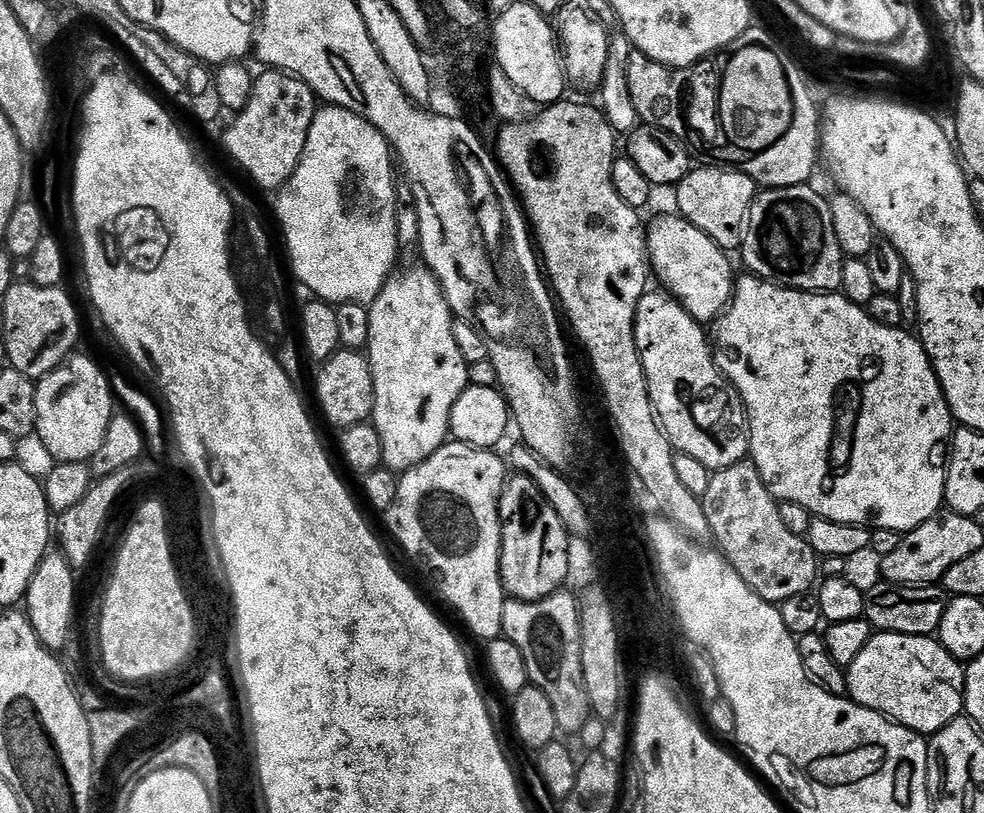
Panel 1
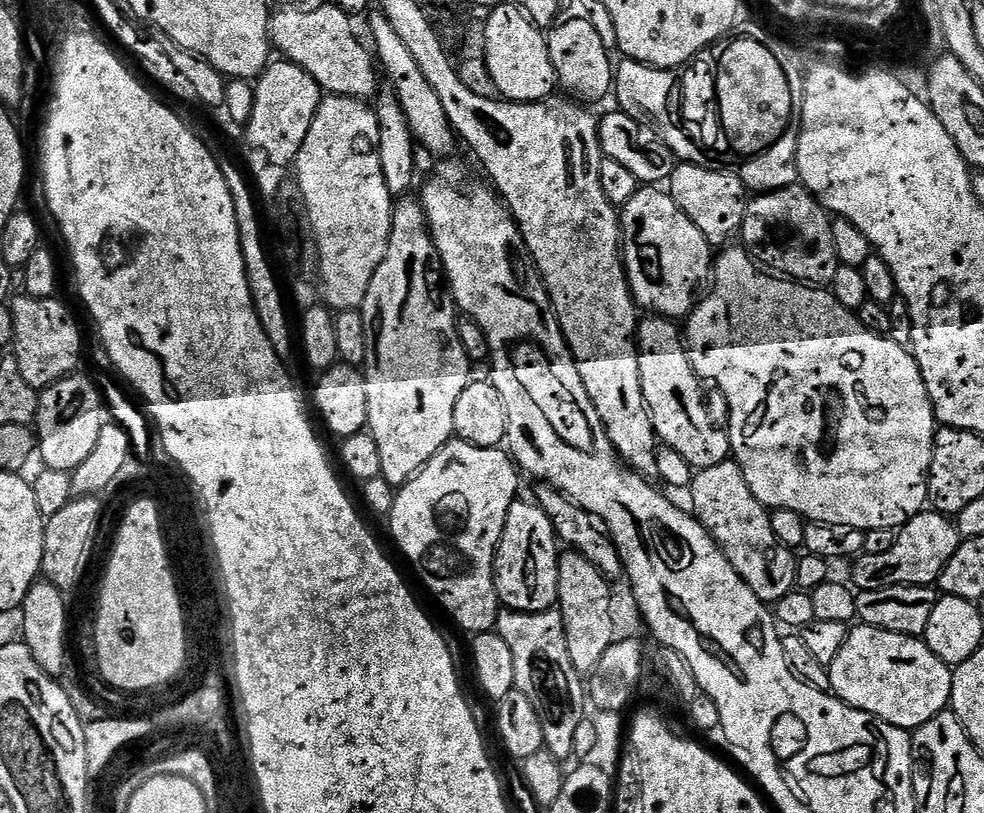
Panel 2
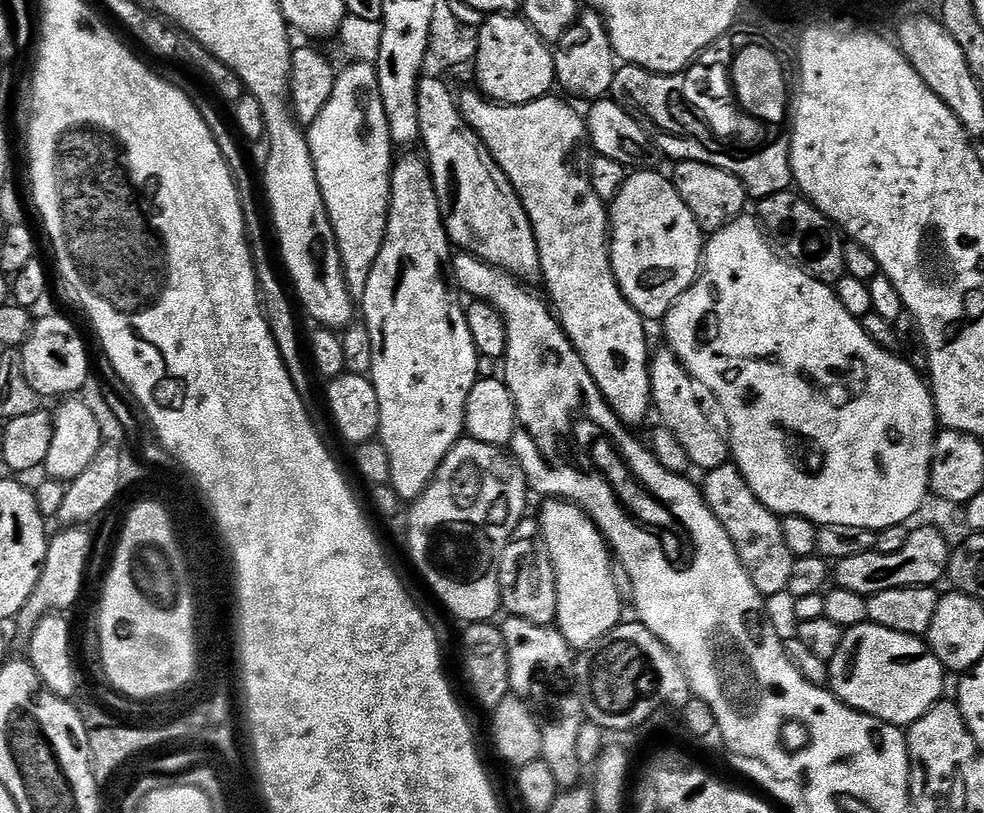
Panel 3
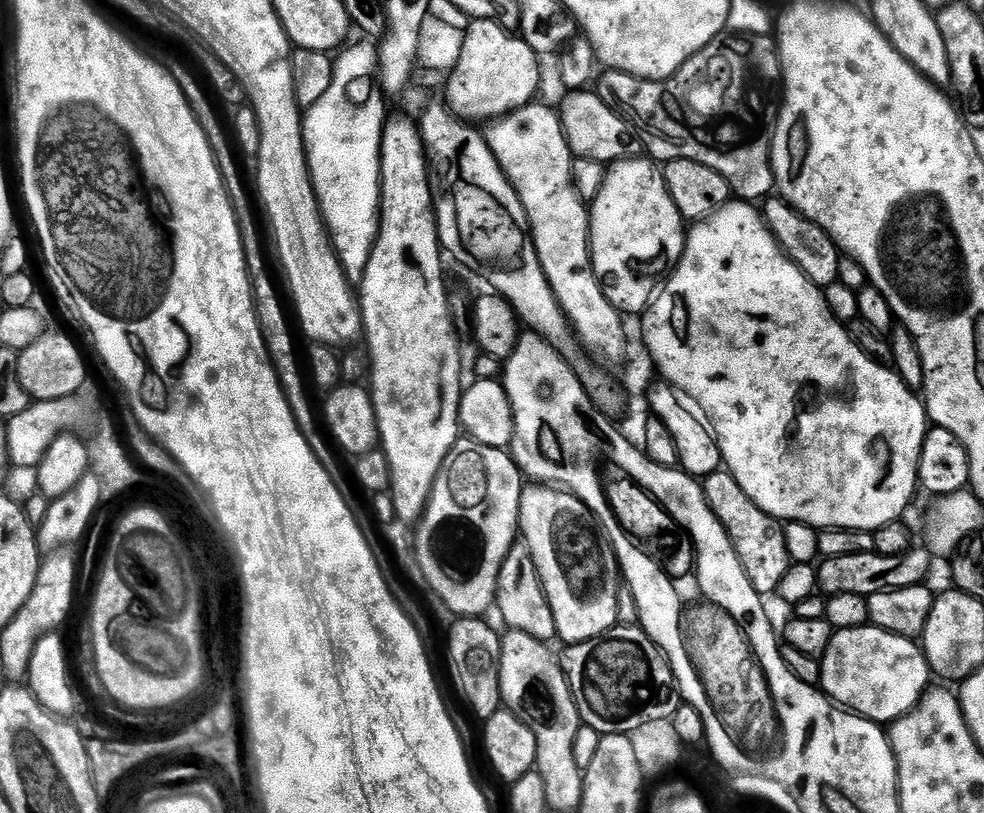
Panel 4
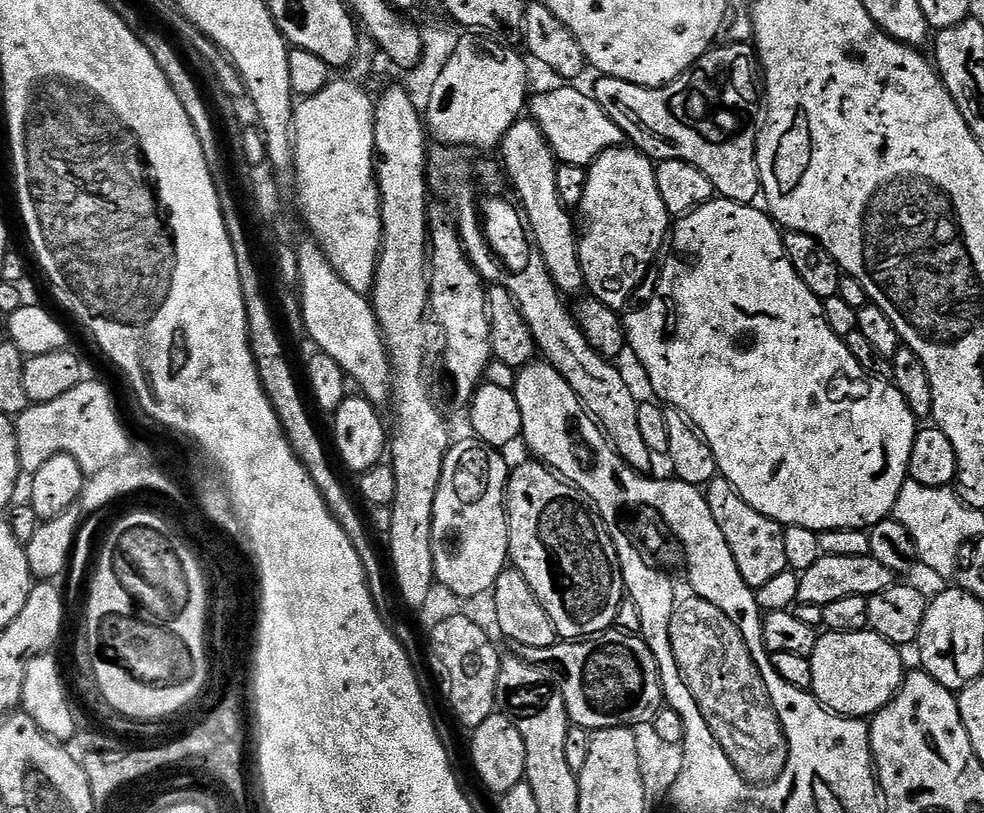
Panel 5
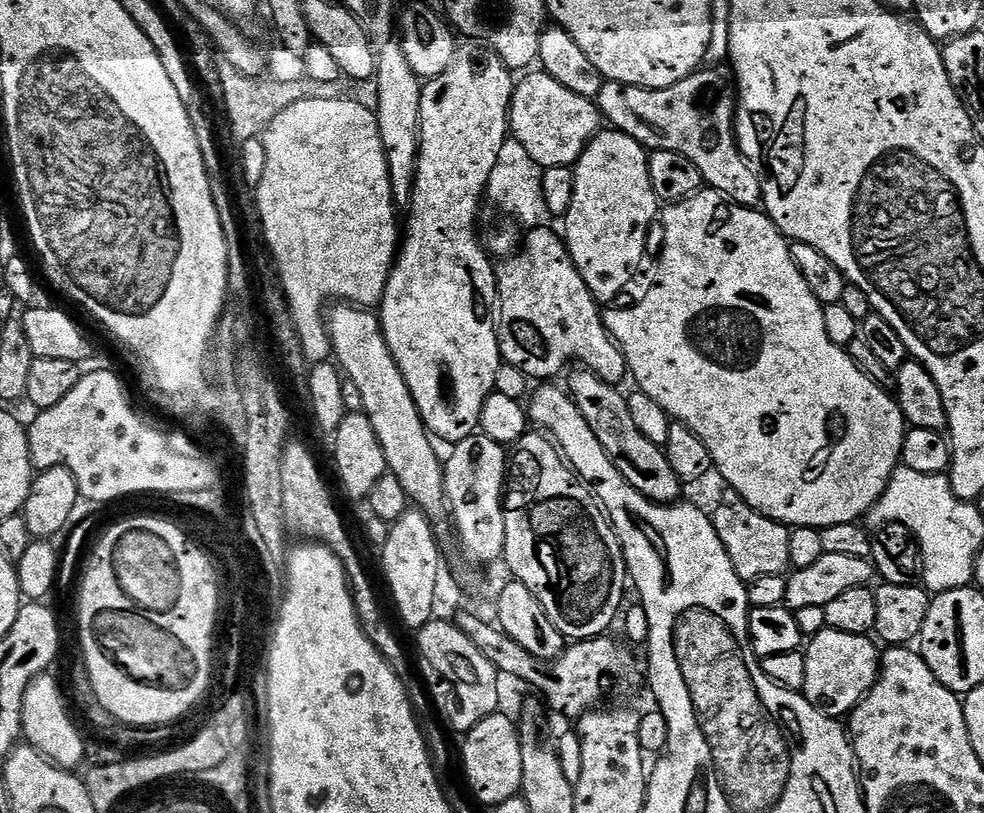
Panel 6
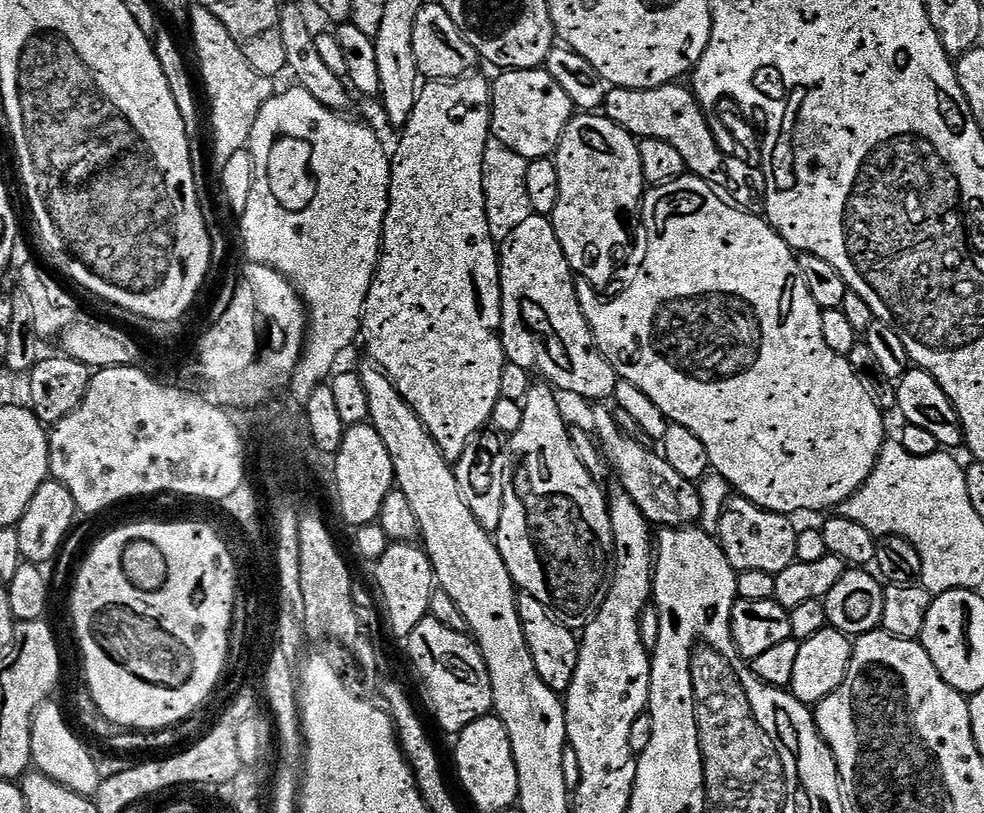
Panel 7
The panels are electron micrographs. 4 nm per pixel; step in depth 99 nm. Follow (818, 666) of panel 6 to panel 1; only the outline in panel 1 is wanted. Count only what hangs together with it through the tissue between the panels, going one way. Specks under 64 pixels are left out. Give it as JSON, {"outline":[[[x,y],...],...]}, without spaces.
{"outline":[[[877,631],[862,646],[862,654],[846,669],[847,695],[856,704],[880,712],[889,720],[930,738],[964,712],[965,665],[955,660],[932,636],[907,636]]]}

